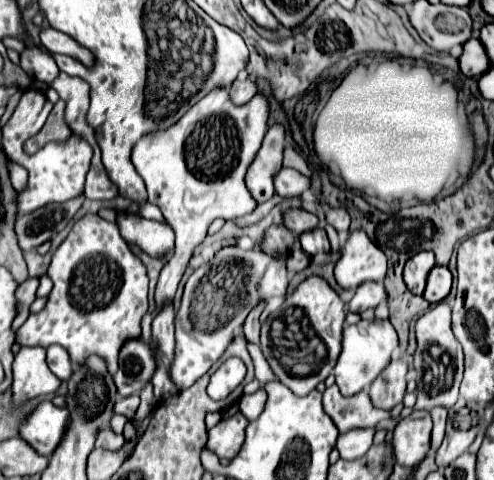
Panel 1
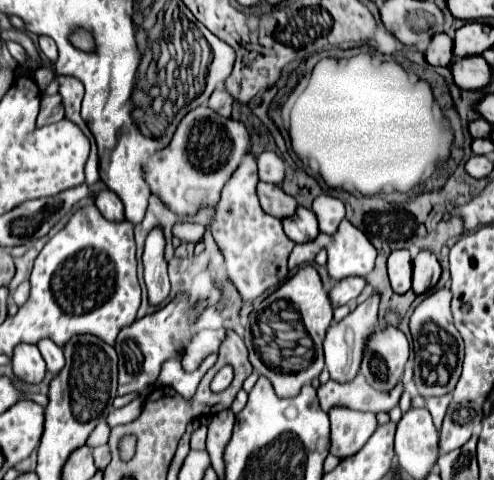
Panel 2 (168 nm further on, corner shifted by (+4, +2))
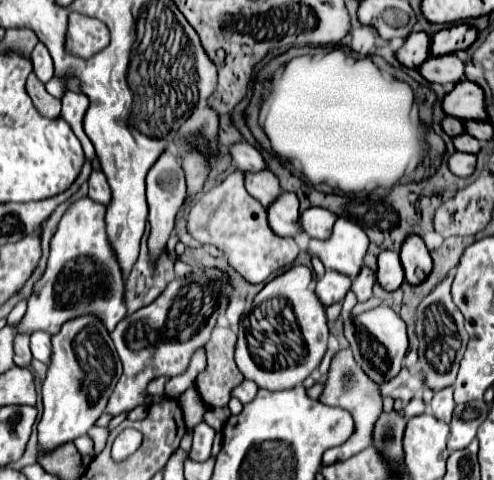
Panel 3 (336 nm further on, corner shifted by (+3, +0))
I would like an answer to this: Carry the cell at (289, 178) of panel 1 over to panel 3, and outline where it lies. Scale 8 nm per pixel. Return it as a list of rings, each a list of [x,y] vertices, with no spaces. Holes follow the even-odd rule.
[[[237,143],[231,147],[231,157],[233,161],[237,161],[239,169],[241,171],[261,171],[261,169],[269,169],[265,159],[263,159],[263,153],[249,145],[249,143]]]

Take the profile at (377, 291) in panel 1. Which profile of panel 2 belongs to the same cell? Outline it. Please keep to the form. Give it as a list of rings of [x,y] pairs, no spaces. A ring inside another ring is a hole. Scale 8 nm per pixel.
[[[344,277],[344,279],[336,281],[328,293],[332,305],[340,307],[340,305],[346,305],[348,301],[356,299],[360,295],[360,291],[364,289],[364,285],[366,285],[366,281],[362,277]]]

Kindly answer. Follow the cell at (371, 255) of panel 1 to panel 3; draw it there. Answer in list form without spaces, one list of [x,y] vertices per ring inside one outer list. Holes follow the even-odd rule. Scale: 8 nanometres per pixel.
[[[343,217],[335,221],[333,235],[329,239],[311,239],[307,247],[309,255],[316,255],[323,261],[325,269],[333,269],[349,277],[355,277],[361,271],[367,249],[369,237],[365,231]]]

